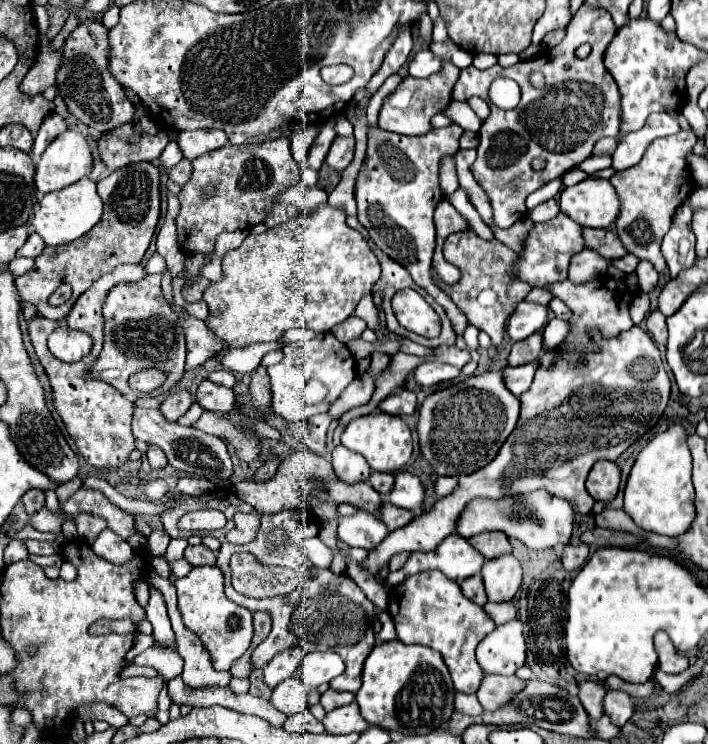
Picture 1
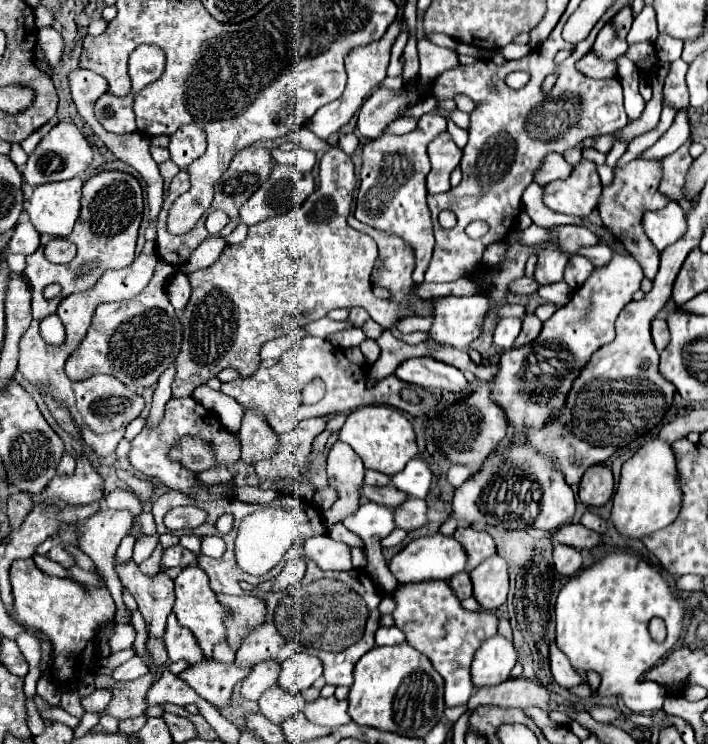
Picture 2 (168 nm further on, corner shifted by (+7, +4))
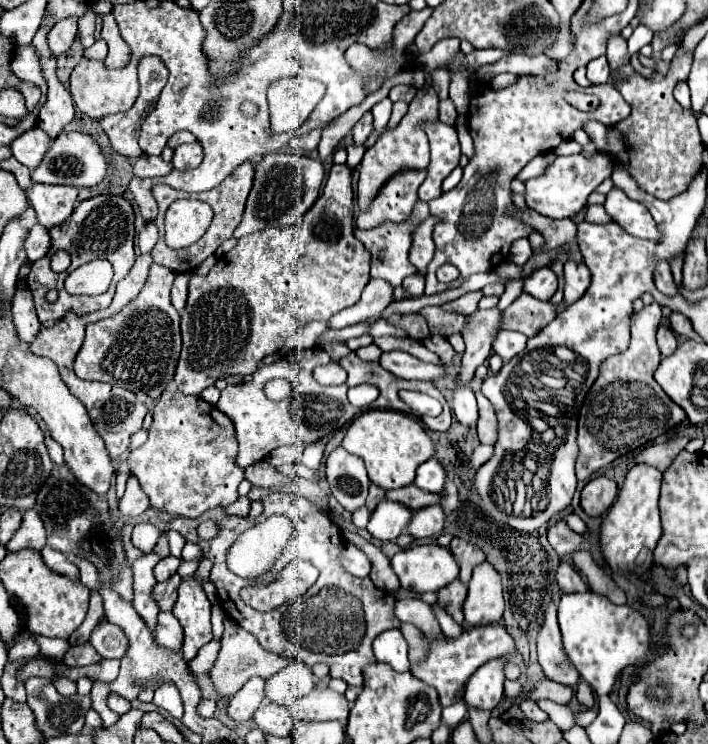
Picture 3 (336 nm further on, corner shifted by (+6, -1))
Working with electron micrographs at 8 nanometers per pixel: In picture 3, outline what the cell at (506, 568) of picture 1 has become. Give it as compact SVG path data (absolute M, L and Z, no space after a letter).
M488 561L474 567L472 579L468 583L468 595L462 605L462 613L468 627L492 625L502 619L502 581L500 573Z

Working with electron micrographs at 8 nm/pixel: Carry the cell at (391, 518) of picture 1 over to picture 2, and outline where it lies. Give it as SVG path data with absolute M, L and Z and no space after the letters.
M407 498L401 506L395 508L395 524L403 530L415 530L427 524L427 504L425 500Z

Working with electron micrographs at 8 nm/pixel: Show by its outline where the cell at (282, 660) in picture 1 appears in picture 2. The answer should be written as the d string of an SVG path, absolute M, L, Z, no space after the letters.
M263 660L263 662L259 662L251 670L251 674L243 680L241 694L245 698L249 698L249 700L259 700L259 696L277 682L279 670L281 670L281 666L277 664L277 660Z

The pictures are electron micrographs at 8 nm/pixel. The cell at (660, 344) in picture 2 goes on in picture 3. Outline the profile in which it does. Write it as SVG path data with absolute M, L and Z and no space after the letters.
M660 325L660 329L658 329L658 347L660 347L662 357L672 355L676 351L676 347L678 347L678 339L676 339L674 331L670 327L666 327L666 325Z

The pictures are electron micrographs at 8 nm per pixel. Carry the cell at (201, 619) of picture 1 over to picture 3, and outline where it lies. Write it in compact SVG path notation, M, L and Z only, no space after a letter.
M188 577L178 587L178 599L172 607L172 613L180 621L184 629L182 655L186 661L192 661L198 649L213 639L210 625L210 601L202 589L202 585Z

